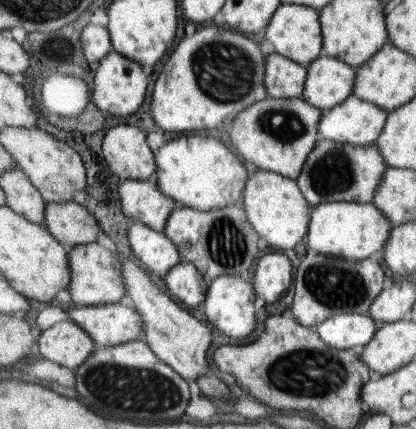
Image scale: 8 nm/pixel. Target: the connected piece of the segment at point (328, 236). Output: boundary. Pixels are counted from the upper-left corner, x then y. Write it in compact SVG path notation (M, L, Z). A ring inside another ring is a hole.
M328 202L315 206L311 215L307 245L317 253L341 256L353 260L377 258L382 253L393 225L373 202Z

